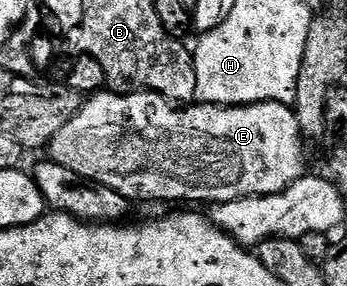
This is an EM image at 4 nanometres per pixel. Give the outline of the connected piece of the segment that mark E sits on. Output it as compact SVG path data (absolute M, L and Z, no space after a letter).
M105 89L91 97L85 98L80 105L80 112L52 138L46 151L50 153L51 162L58 165L66 165L66 169L74 169L78 177L86 177L95 183L110 185L122 197L133 201L139 199L157 199L160 203L229 203L235 199L252 199L255 195L273 195L282 189L289 187L294 181L303 179L306 174L304 168L304 146L305 140L300 134L300 126L296 120L295 110L286 103L251 103L241 107L223 107L213 103L193 102L191 105L184 105L177 109L169 100L163 99L158 93L153 91L130 91L127 93L117 93L111 89Z

